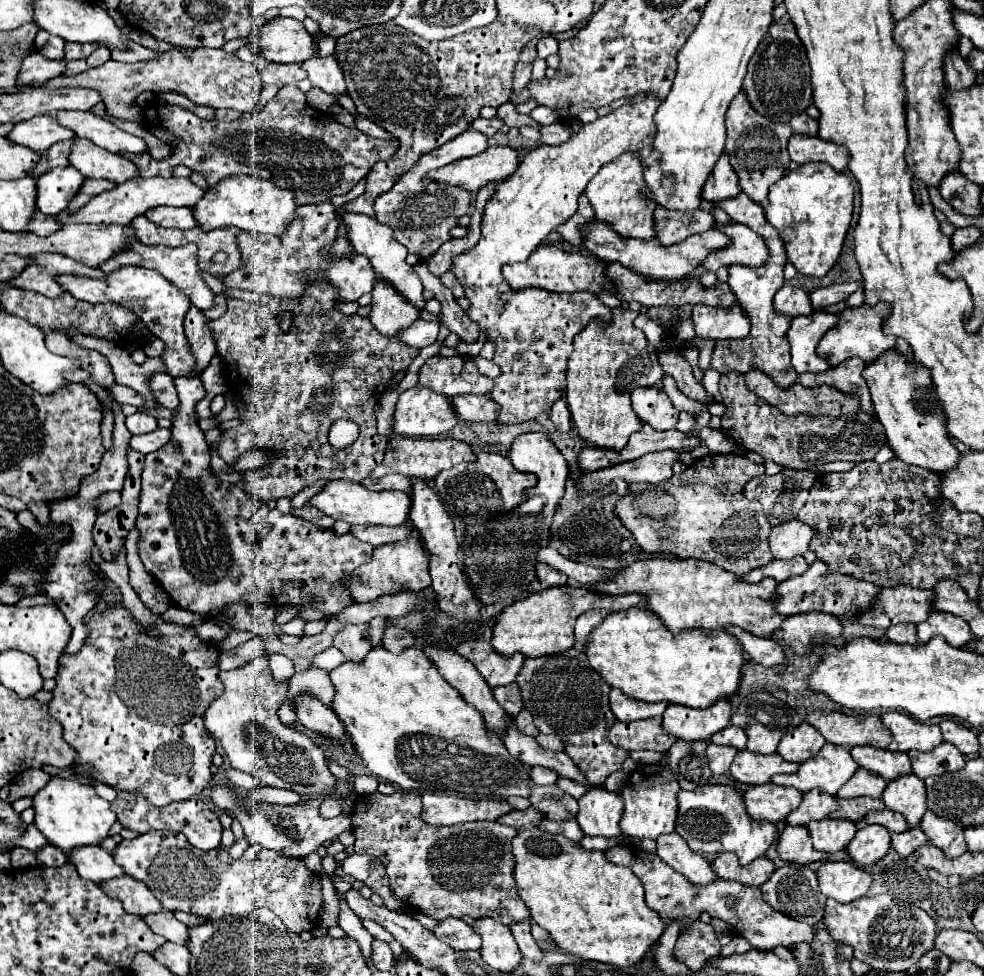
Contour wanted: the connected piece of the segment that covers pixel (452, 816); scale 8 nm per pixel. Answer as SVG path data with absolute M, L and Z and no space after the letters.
M423 794L423 820L437 828L475 820L497 820L509 812L511 804L505 800L469 800L461 796Z

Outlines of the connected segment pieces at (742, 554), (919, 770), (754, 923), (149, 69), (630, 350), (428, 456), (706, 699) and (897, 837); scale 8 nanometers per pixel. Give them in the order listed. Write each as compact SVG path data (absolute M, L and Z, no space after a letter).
M709 454L663 484L631 484L629 494L615 506L615 514L649 554L699 558L735 576L745 576L773 560L767 542L771 530L767 516L759 504L741 496L747 480L763 472L765 466L747 456Z
M949 742L939 744L931 752L913 750L913 752L909 752L909 758L911 758L911 764L913 764L913 772L919 778L955 772L955 770L963 768L965 762L967 762L965 756L955 748L955 744L949 744Z
M617 846L611 850L605 850L605 858L613 864L621 864L633 870L633 874L641 880L645 888L645 902L651 904L659 916L669 922L671 918L677 918L681 922L681 928L685 928L691 920L699 918L699 914L705 910L711 914L711 918L721 918L729 926L737 930L739 936L743 936L753 948L757 950L771 950L775 946L787 946L793 948L801 942L811 942L815 938L813 926L797 922L777 910L773 910L763 898L761 890L753 886L743 886L733 880L715 880L715 884L707 884L707 888L695 888L685 876L663 864L657 854L645 852L645 850L629 850L627 846Z
M197 48L197 50L171 50L161 58L147 62L115 62L109 60L99 68L87 68L77 76L59 76L47 82L47 88L95 88L103 92L103 102L107 112L115 118L123 118L139 123L144 121L144 111L138 111L135 105L137 94L149 92L177 92L187 96L191 102L211 108L231 108L239 112L253 112L259 94L261 94L261 76L253 64L239 60L233 52L225 52L223 48Z
M617 308L611 324L591 320L573 340L575 350L567 360L567 406L579 438L589 446L621 452L629 436L643 428L631 408L631 392L637 386L653 386L663 378L655 350L649 348L645 334L633 326L635 318L637 312Z
M395 436L387 442L385 460L371 472L373 478L381 478L385 474L405 474L405 476L419 476L423 480L435 478L441 470L447 470L459 462L471 462L475 454L469 444L453 440L453 438L403 438Z
M629 608L621 612L611 612L597 630L591 634L591 640L585 648L587 660L609 686L621 688L625 696L643 700L643 702L671 702L689 708L709 708L711 704L733 696L741 684L741 670L747 662L745 650L739 640L727 632L679 632L673 634L651 610Z
M919 826L911 828L907 832L901 832L901 834L893 834L893 840L891 840L891 848L903 858L913 854L923 844L927 844L927 836L923 834L923 830Z

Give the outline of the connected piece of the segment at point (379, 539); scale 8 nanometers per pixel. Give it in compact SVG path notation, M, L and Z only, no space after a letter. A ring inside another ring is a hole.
M407 524L399 526L399 528L383 528L383 526L351 526L351 534L355 534L359 540L363 542L371 542L373 546L381 546L381 544L393 544L393 542L401 542L407 540L411 536L413 528L409 528Z

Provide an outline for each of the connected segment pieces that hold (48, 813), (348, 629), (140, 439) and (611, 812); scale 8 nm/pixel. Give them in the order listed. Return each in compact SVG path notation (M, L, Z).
M51 778L49 784L33 796L33 808L35 808L33 824L47 838L49 844L57 846L67 854L75 848L99 846L109 836L109 830L117 820L117 816L109 808L109 802L99 798L93 786L65 778Z
M347 624L337 636L333 638L333 646L339 648L345 658L361 660L371 650L371 640L367 636L369 624Z
M157 428L155 432L141 434L141 436L131 436L131 448L139 450L141 454L151 454L157 452L163 444L167 444L171 438L171 430Z
M605 788L583 794L579 798L579 812L575 820L579 822L585 836L605 836L605 838L617 838L619 832L619 820L623 812L621 796L615 792L609 792Z

